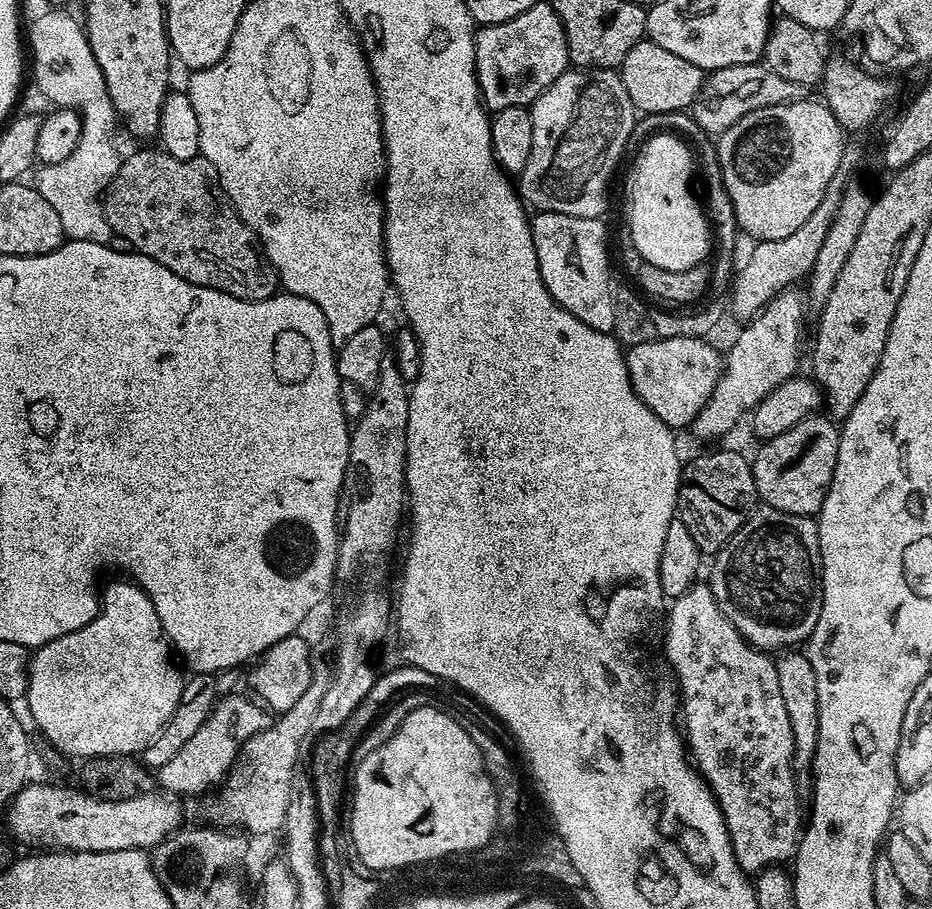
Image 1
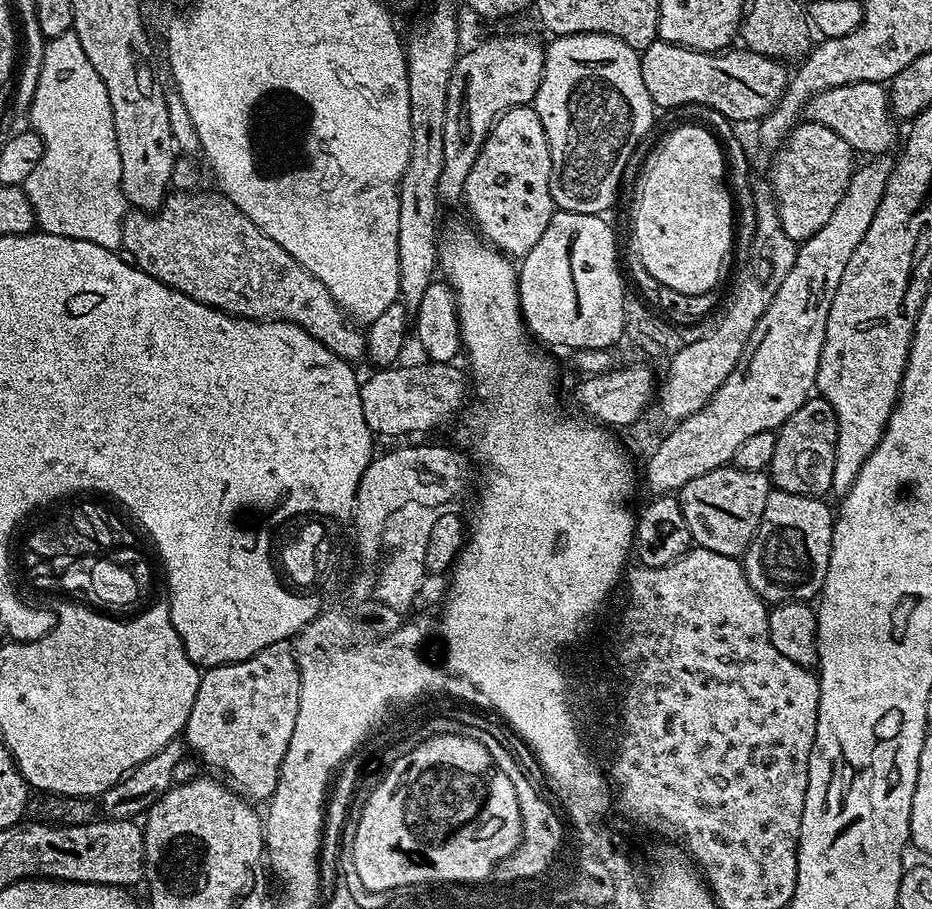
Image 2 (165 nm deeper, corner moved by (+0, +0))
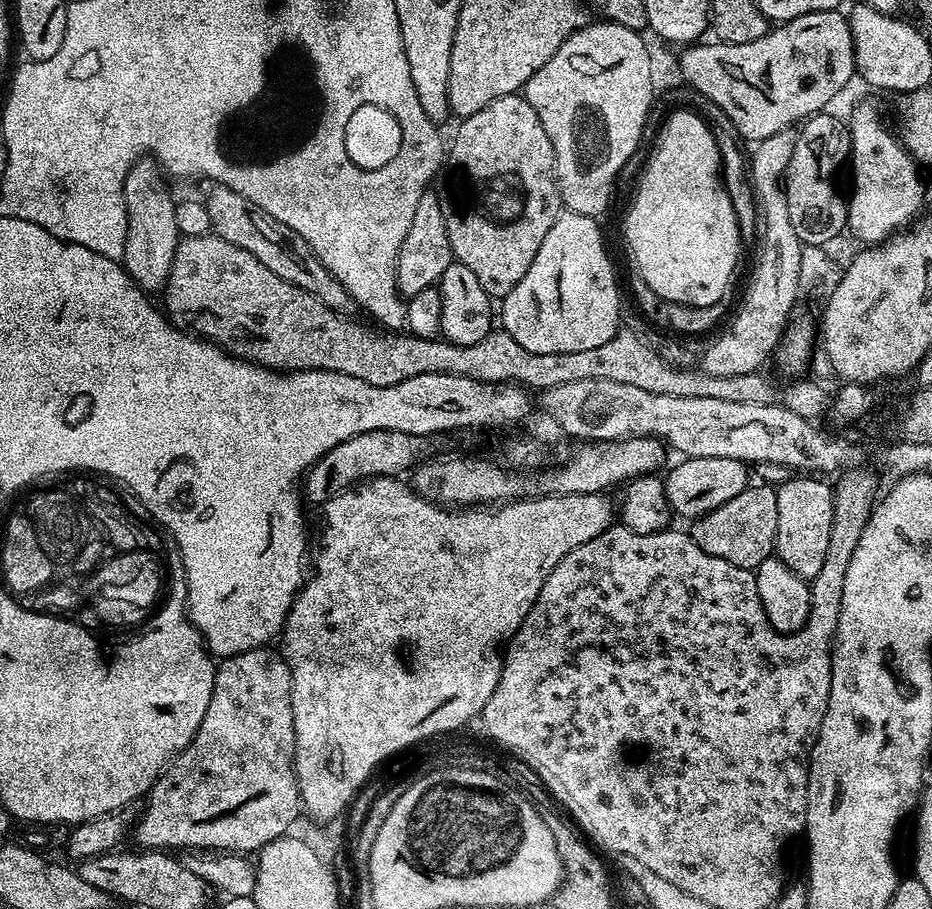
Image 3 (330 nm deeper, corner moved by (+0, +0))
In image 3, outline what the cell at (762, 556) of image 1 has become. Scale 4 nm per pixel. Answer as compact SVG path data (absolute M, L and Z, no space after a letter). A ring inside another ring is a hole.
M800 474L795 478L787 479L776 488L778 534L774 554L786 562L794 574L811 582L826 562L826 546L830 542L830 526L834 522L832 488L820 481L823 479L808 474Z

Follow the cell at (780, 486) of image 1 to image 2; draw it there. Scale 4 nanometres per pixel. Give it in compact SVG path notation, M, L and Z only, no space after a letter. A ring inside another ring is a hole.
M819 394L809 396L790 418L776 432L776 445L770 461L770 480L781 492L790 494L802 494L803 496L823 497L831 493L832 479L834 478L834 454L836 453L836 435L838 434L838 422L830 402L826 402Z

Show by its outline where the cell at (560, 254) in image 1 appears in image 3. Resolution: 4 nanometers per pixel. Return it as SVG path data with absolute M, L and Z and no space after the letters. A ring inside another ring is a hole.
M565 211L550 226L550 234L542 238L542 246L538 246L538 254L534 254L534 262L530 262L530 270L522 274L522 282L510 290L502 298L498 308L498 320L503 331L519 342L526 350L534 350L534 354L562 354L574 350L591 350L594 346L602 346L602 342L610 342L621 327L620 324L620 288L616 285L616 272L612 269L612 260L604 249L604 236L595 219L577 212Z

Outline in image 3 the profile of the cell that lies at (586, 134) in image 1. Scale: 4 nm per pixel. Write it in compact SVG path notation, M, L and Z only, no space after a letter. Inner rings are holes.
M590 22L585 28L580 28L574 34L570 34L570 38L566 38L566 42L562 42L562 46L558 46L554 58L550 58L550 62L546 62L546 66L542 66L542 70L538 70L538 74L530 77L522 89L524 99L530 102L530 106L534 106L534 114L538 114L538 122L542 122L546 134L550 134L550 142L554 146L554 158L556 159L556 184L560 188L563 207L567 211L593 218L600 218L600 215L607 210L608 203L611 202L612 196L614 197L616 176L622 170L623 164L641 147L640 135L646 132L648 112L654 103L654 94L652 96L652 56L648 53L643 38L640 37L643 35L637 29L627 28L621 24L599 23Z

